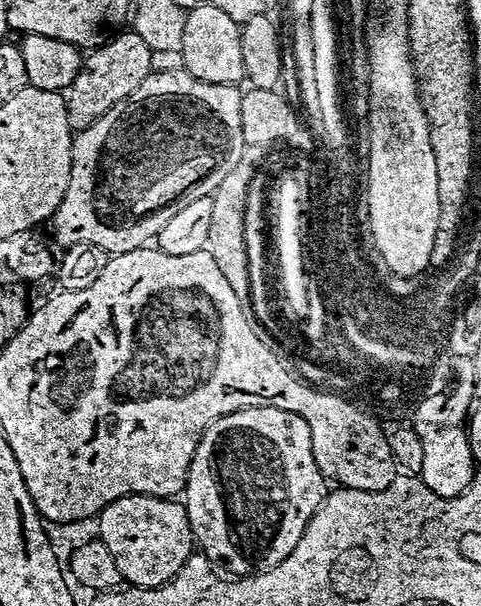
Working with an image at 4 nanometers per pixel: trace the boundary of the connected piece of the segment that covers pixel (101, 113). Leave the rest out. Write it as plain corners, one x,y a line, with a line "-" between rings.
130,28
118,33
122,32
123,34
118,34
115,38
107,37
101,44
93,47
85,55
72,84
66,87
64,97
66,111
70,113
71,131
88,128
93,122
104,117
116,104
126,101
155,69
156,55
148,48
148,44
144,44
144,36
135,34

